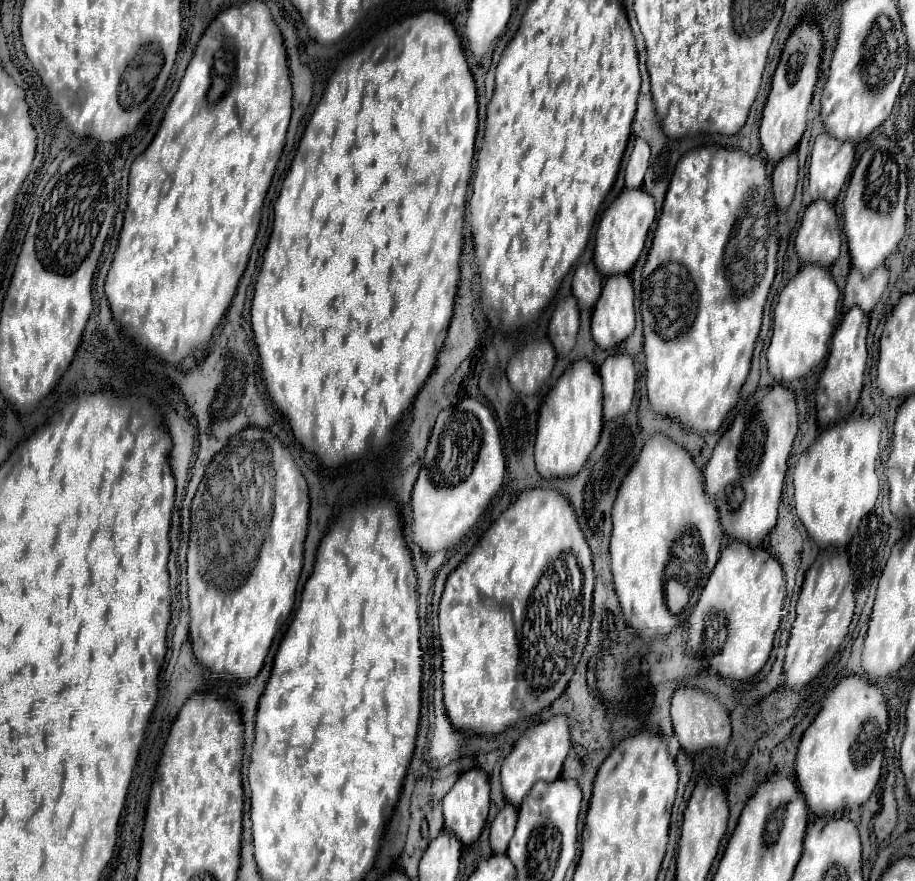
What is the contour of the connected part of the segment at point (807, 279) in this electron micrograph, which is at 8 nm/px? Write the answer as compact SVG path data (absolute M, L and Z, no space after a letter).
M802 265L786 283L774 307L772 339L768 347L768 371L772 377L778 381L796 381L822 363L828 355L828 341L836 325L838 297L840 293L830 271L820 265Z

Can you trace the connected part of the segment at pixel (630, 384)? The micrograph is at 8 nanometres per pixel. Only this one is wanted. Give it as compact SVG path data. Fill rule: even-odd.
M612 355L600 367L600 377L604 385L604 419L610 421L628 413L634 387L636 387L636 369L630 355Z

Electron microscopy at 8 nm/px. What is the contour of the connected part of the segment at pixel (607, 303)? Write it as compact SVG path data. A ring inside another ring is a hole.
M612 275L592 313L592 339L600 349L622 343L634 331L634 289L628 275Z

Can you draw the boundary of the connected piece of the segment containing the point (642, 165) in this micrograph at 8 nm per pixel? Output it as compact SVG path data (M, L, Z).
M636 137L632 155L626 165L626 187L628 189L636 189L642 185L642 177L648 169L648 161L650 161L650 145L642 137Z

